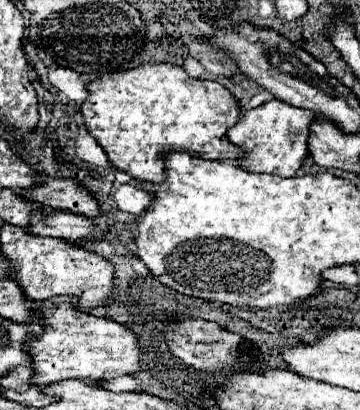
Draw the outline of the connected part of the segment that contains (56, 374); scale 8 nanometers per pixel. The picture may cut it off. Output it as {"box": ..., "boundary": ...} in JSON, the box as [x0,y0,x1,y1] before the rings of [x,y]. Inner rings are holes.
{"box":[24,301,142,387],"boundary":[[[68,301],[42,309],[38,315],[42,317],[44,325],[42,337],[24,341],[24,349],[32,359],[32,385],[44,387],[64,379],[100,381],[138,371],[142,349],[138,337],[124,325],[84,313],[72,307]]]}

